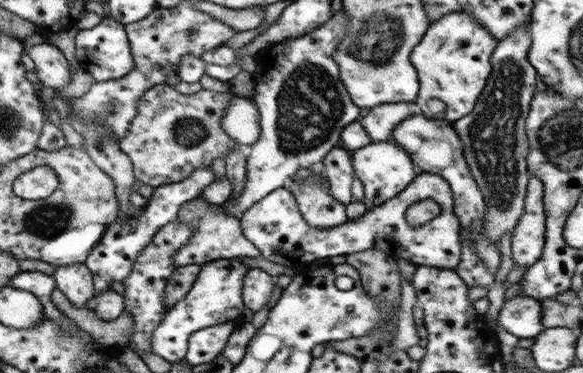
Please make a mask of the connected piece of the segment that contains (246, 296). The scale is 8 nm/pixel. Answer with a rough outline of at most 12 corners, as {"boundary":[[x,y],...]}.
{"boundary":[[259,268],[244,278],[242,299],[254,313],[266,307],[275,278]]}

